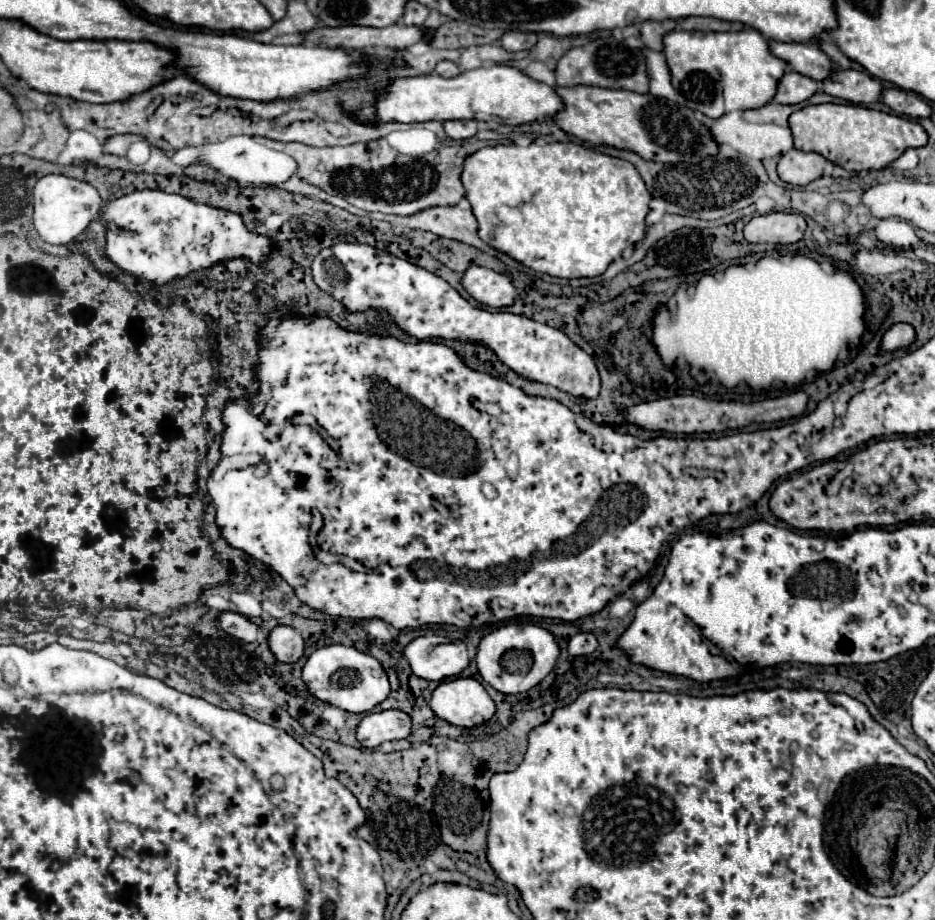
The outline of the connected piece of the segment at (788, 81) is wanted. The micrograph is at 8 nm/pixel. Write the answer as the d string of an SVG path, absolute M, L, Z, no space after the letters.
M790 69L786 73L786 77L782 77L782 81L780 81L774 101L782 103L782 105L796 105L796 103L810 99L814 93L818 93L818 83L806 75L800 75Z

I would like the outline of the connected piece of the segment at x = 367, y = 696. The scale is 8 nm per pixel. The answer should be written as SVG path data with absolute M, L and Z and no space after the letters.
M346 645L316 649L302 667L302 679L316 699L350 713L368 713L390 693L390 683L382 665L374 657Z

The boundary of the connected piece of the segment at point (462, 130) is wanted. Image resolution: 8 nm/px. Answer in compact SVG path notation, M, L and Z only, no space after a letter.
M472 119L472 121L446 121L444 131L450 139L464 141L464 139L470 139L470 137L476 135L478 121L476 119Z

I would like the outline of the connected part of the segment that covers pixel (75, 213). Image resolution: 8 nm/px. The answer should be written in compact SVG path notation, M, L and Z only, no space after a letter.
M46 175L38 179L34 185L32 203L34 203L34 227L38 235L46 243L56 243L56 245L60 243L64 245L76 239L100 213L100 205L104 205L98 197L98 191L90 183L64 175Z

